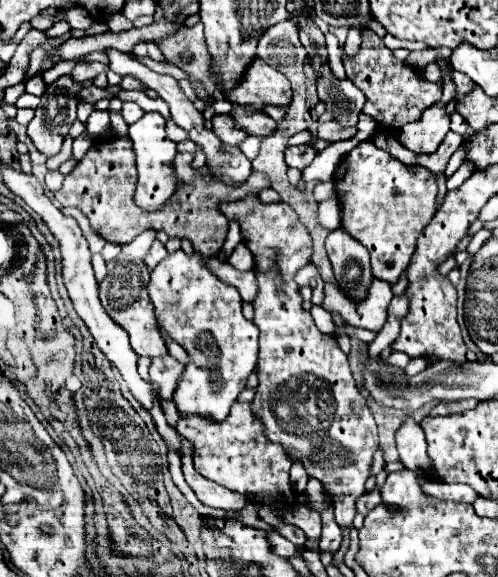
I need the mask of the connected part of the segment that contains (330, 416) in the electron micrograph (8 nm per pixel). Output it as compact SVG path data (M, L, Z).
M248 193L248 195L246 195L244 199L240 199L240 201L224 203L222 204L222 209L224 209L224 213L226 213L228 219L238 219L238 221L240 221L242 235L244 235L244 243L248 245L248 249L252 251L252 255L254 255L254 259L256 259L256 269L254 269L254 273L256 273L260 291L258 291L258 297L256 297L256 301L254 301L252 305L254 305L254 323L256 323L256 327L260 329L260 355L258 355L258 391L256 391L256 397L254 397L254 401L252 401L252 409L254 409L254 413L264 421L268 439L280 443L280 445L288 451L288 455L290 455L294 461L300 459L300 461L304 463L304 467L306 467L306 471L308 471L310 477L320 479L320 481L328 487L328 491L332 493L334 507L336 507L336 523L338 523L340 527L344 527L346 531L350 531L350 529L352 529L354 515L356 515L356 499L358 499L360 495L364 495L364 483L366 483L368 477L370 477L372 457L374 457L374 453L376 453L376 449L378 449L378 433L376 433L374 417L372 417L372 413L370 413L370 409L368 409L368 405L366 405L366 399L360 395L360 391L358 391L358 387L356 387L356 381L354 381L354 377L352 377L352 373L350 373L350 365L348 365L346 353L338 347L338 341L336 341L334 335L324 335L322 331L318 331L318 327L314 325L312 315L310 315L308 311L302 309L302 297L298 295L298 285L292 281L292 279L294 279L294 273L310 261L310 255L312 255L312 239L310 239L310 233L308 233L308 229L298 221L298 215L294 213L292 207L288 207L286 203L262 203L260 197L258 197L256 193Z

